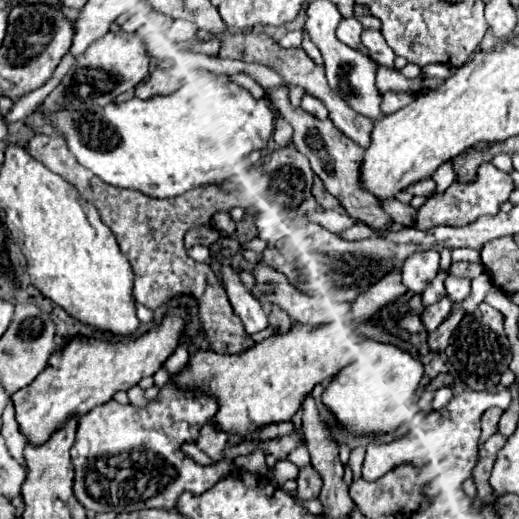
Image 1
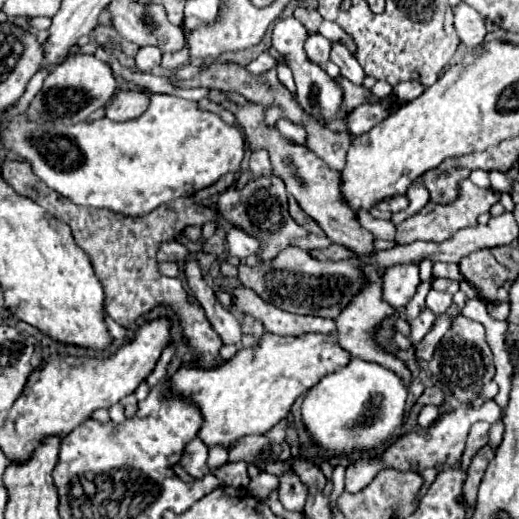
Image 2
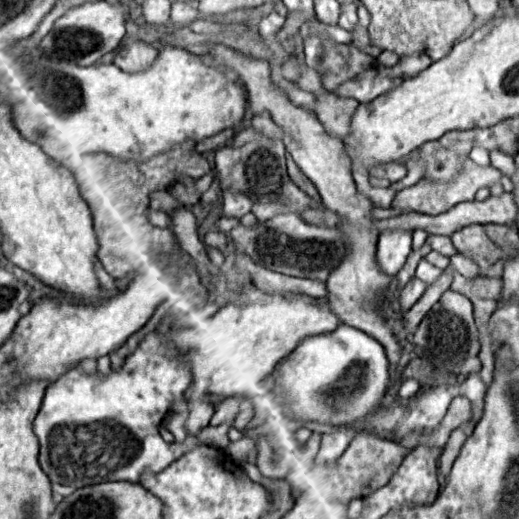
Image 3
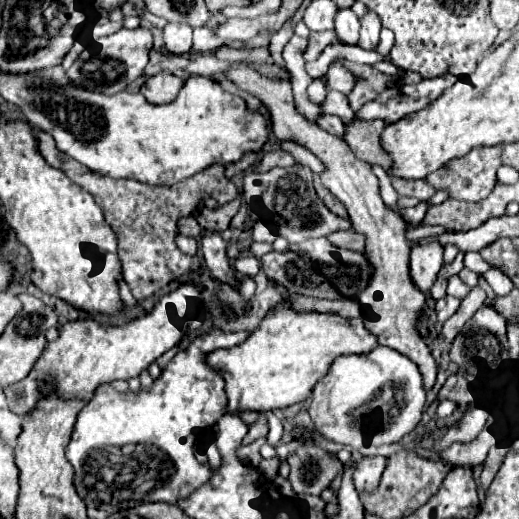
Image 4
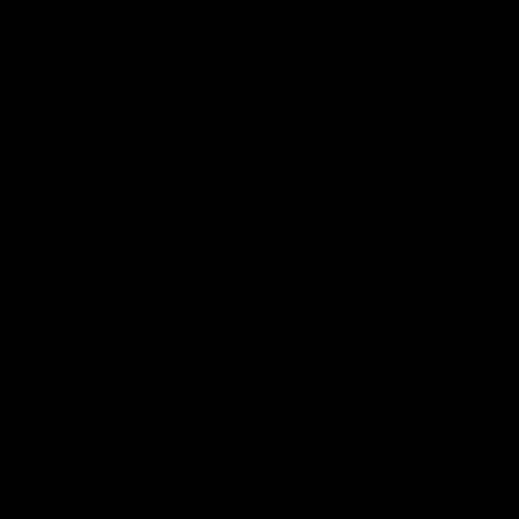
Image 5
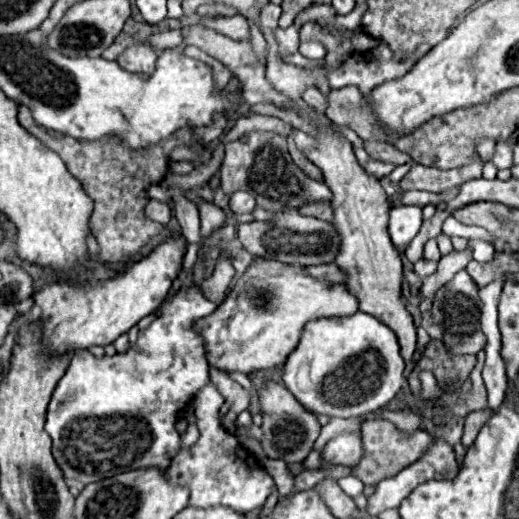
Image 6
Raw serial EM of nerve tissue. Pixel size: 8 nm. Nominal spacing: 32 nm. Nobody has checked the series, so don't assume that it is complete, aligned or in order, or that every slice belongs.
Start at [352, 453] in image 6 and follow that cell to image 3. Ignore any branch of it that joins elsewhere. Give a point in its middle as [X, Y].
[332, 445]

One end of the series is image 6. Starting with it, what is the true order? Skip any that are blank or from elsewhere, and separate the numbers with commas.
6, 4, 3, 2, 1

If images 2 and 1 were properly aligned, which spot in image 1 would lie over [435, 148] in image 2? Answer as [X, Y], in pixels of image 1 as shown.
[461, 133]

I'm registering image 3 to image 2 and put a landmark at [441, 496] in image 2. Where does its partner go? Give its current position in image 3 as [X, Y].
[416, 469]

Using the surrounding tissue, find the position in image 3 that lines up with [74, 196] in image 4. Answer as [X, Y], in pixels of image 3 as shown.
[51, 171]

